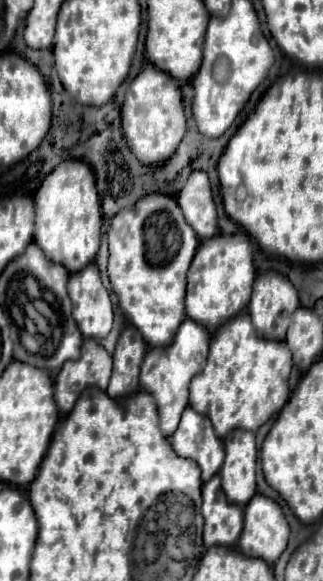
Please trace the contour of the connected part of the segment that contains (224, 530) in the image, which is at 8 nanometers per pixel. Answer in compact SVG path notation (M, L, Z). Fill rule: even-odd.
M220 474L212 476L202 486L202 516L204 516L204 546L226 544L234 546L242 532L244 508L240 504L232 504L226 500Z

